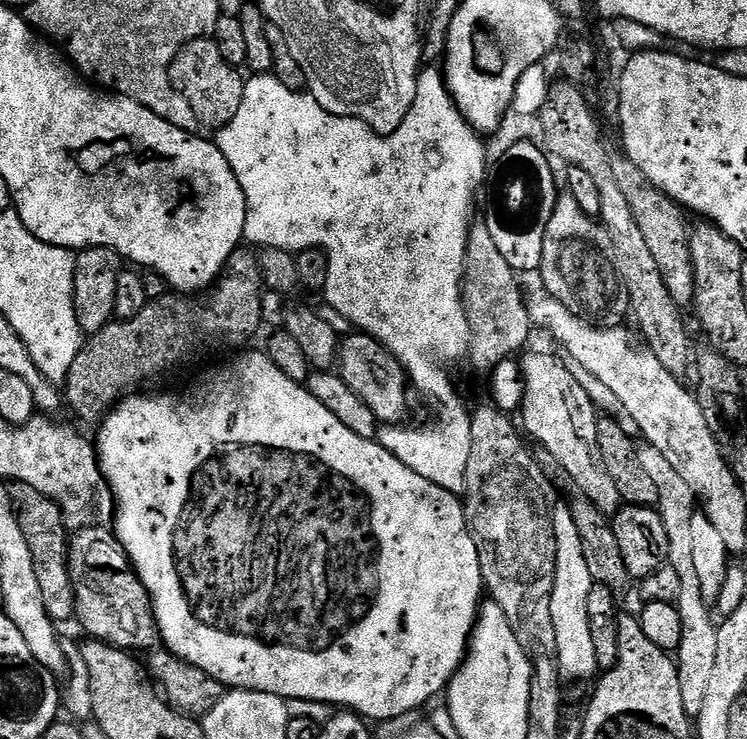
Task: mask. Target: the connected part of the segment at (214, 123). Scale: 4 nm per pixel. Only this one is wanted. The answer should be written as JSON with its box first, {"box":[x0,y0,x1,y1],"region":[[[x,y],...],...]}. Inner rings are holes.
{"box":[168,36,246,132],"region":[[[208,36],[184,44],[168,71],[172,88],[190,103],[197,125],[201,129],[210,129],[210,132],[224,128],[238,112],[246,83],[239,72],[239,69],[225,62],[215,39]]]}

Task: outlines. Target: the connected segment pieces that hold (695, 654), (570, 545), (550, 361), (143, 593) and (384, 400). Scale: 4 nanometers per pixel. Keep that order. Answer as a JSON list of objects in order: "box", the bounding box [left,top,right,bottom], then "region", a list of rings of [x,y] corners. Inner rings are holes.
[{"box":[636,442,718,718],"region":[[[644,442],[636,449],[638,466],[646,470],[646,478],[658,486],[660,499],[658,511],[662,518],[662,526],[666,526],[668,539],[667,565],[677,571],[681,580],[681,589],[675,605],[682,621],[682,640],[676,651],[677,668],[679,670],[679,685],[682,687],[683,708],[690,718],[695,718],[702,712],[703,699],[706,698],[707,686],[714,670],[715,655],[718,652],[717,625],[713,613],[702,598],[699,579],[695,573],[690,546],[690,518],[697,515],[698,501],[694,490],[690,490],[690,482],[682,479],[682,474],[670,466],[666,454],[650,443]]]},{"box":[550,503,597,681],"region":[[[557,503],[552,510],[554,542],[556,543],[556,573],[554,590],[550,598],[550,618],[554,622],[556,661],[560,675],[565,681],[588,680],[597,675],[594,658],[594,641],[590,638],[590,618],[586,618],[586,601],[593,586],[593,580],[582,554],[582,540],[570,514],[567,503]]]},{"box":[519,352,622,516],"region":[[[532,352],[525,360],[519,361],[519,366],[524,373],[523,431],[529,437],[532,435],[539,447],[554,454],[568,479],[582,490],[582,494],[586,494],[586,498],[590,498],[590,502],[594,502],[604,516],[615,516],[622,507],[622,501],[618,486],[614,486],[610,474],[604,471],[600,454],[596,451],[598,409],[559,359],[556,361],[544,352]]]},{"box":[68,527,161,654],"region":[[[111,527],[81,528],[71,537],[68,545],[68,569],[72,575],[72,585],[76,591],[75,619],[80,620],[87,635],[104,644],[113,644],[133,654],[148,654],[161,643],[160,628],[156,624],[156,616],[152,613],[152,600],[148,597],[146,586],[142,586],[140,576],[133,569],[124,547],[116,538]]]},{"box":[338,331,410,426],"region":[[[357,331],[356,336],[348,336],[339,341],[338,344],[338,374],[344,380],[346,386],[350,386],[350,390],[354,390],[354,394],[358,394],[358,398],[362,398],[362,402],[366,402],[366,406],[370,406],[370,410],[374,410],[374,418],[384,426],[396,426],[401,423],[400,420],[408,412],[408,392],[410,393],[410,381],[404,367],[392,357],[390,353],[383,348],[373,336],[367,336],[365,332]]]}]

